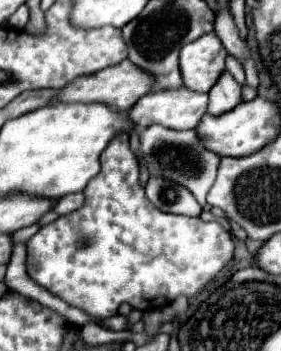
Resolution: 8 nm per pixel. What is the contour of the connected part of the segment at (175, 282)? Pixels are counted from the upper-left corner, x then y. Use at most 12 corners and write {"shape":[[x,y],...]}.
{"shape":[[128,134],[86,204],[28,240],[28,276],[96,320],[196,296],[218,222],[160,212]]}

